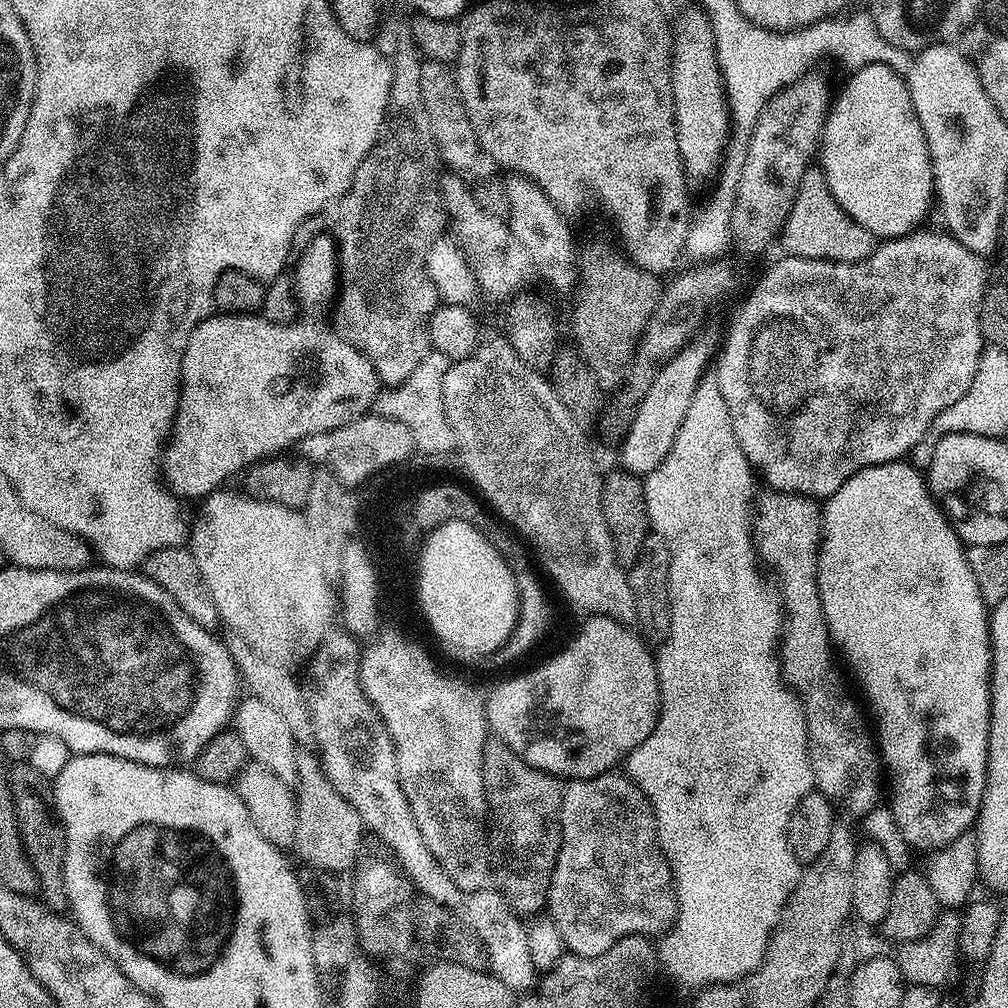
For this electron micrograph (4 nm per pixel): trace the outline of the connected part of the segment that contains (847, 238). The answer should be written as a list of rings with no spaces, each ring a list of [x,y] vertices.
[[[809,166],[798,185],[793,204],[780,231],[780,242],[787,255],[815,260],[858,261],[872,254],[874,238],[839,206],[826,185],[824,172]]]

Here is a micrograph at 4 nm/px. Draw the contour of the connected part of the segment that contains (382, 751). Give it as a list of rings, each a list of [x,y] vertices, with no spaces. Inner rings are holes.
[[[347,630],[336,631],[329,631],[328,635],[324,637],[312,659],[307,661],[308,673],[302,676],[304,697],[310,710],[314,746],[318,751],[321,764],[324,765],[326,778],[332,783],[334,790],[338,790],[338,794],[342,794],[342,798],[346,798],[346,802],[350,802],[350,806],[354,806],[354,810],[358,810],[358,818],[364,823],[365,829],[388,849],[396,863],[412,880],[417,893],[423,899],[433,900],[446,906],[460,921],[474,930],[476,937],[484,943],[486,964],[492,975],[497,976],[507,988],[512,989],[513,993],[520,994],[531,989],[537,983],[538,970],[530,956],[530,945],[527,942],[528,928],[525,921],[512,911],[499,891],[467,892],[462,890],[453,882],[450,874],[446,874],[446,870],[438,862],[438,858],[434,858],[430,846],[426,846],[426,838],[422,838],[422,830],[418,830],[418,822],[414,822],[414,810],[410,810],[410,802],[400,785],[394,742],[390,738],[378,710],[372,705],[370,698],[366,698],[366,694],[362,690],[362,682],[360,681],[361,645],[356,645],[359,644],[357,637],[353,636],[351,632]]]

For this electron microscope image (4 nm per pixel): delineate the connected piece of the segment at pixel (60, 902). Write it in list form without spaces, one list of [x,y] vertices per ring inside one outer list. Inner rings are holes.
[[[12,764],[8,768],[8,785],[14,802],[14,814],[18,818],[20,837],[24,840],[24,849],[30,858],[30,866],[36,875],[38,885],[38,896],[44,907],[57,914],[64,914],[69,911],[68,895],[66,894],[66,882],[64,881],[64,863],[66,862],[66,834],[64,823],[56,814],[56,805],[52,799],[49,781],[38,770],[34,770],[31,764]]]

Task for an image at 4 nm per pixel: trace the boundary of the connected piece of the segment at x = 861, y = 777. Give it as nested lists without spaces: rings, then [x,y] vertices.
[[[775,490],[765,493],[754,504],[752,543],[756,545],[759,563],[776,575],[774,584],[782,597],[785,618],[778,645],[780,672],[785,684],[800,697],[804,706],[812,778],[819,792],[837,809],[845,808],[864,818],[881,803],[882,765],[873,733],[869,725],[868,728],[864,725],[865,713],[858,700],[856,705],[855,698],[848,693],[839,670],[832,665],[834,645],[822,614],[816,581],[822,508],[811,496]]]

